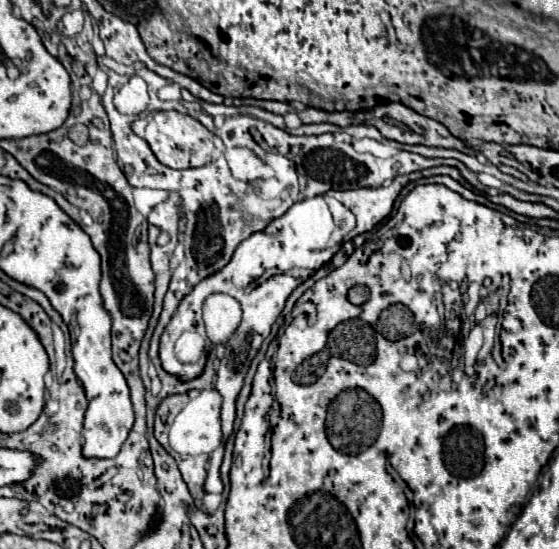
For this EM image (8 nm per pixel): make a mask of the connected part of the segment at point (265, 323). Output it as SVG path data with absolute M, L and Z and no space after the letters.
M301 202L293 204L281 218L275 218L265 230L251 234L247 240L243 240L235 254L231 256L229 264L223 266L219 272L209 274L207 278L203 278L177 306L171 322L167 324L165 332L161 334L159 346L159 358L162 368L169 374L175 374L183 380L189 380L191 376L199 376L203 370L205 360L199 360L195 364L183 364L177 360L173 346L177 342L177 338L185 332L185 330L195 330L203 336L205 329L204 322L201 320L201 304L203 300L213 293L228 294L240 302L242 308L242 319L253 320L253 330L255 330L255 352L261 348L263 340L269 336L271 326L275 324L277 316L283 312L285 302L289 298L289 294L303 282L303 278L299 280L299 276L293 276L293 268L307 268L307 270L317 270L321 264L325 264L329 260L327 250L311 250L311 244L305 244L303 238L297 236L297 222L299 222L299 212L301 212Z

